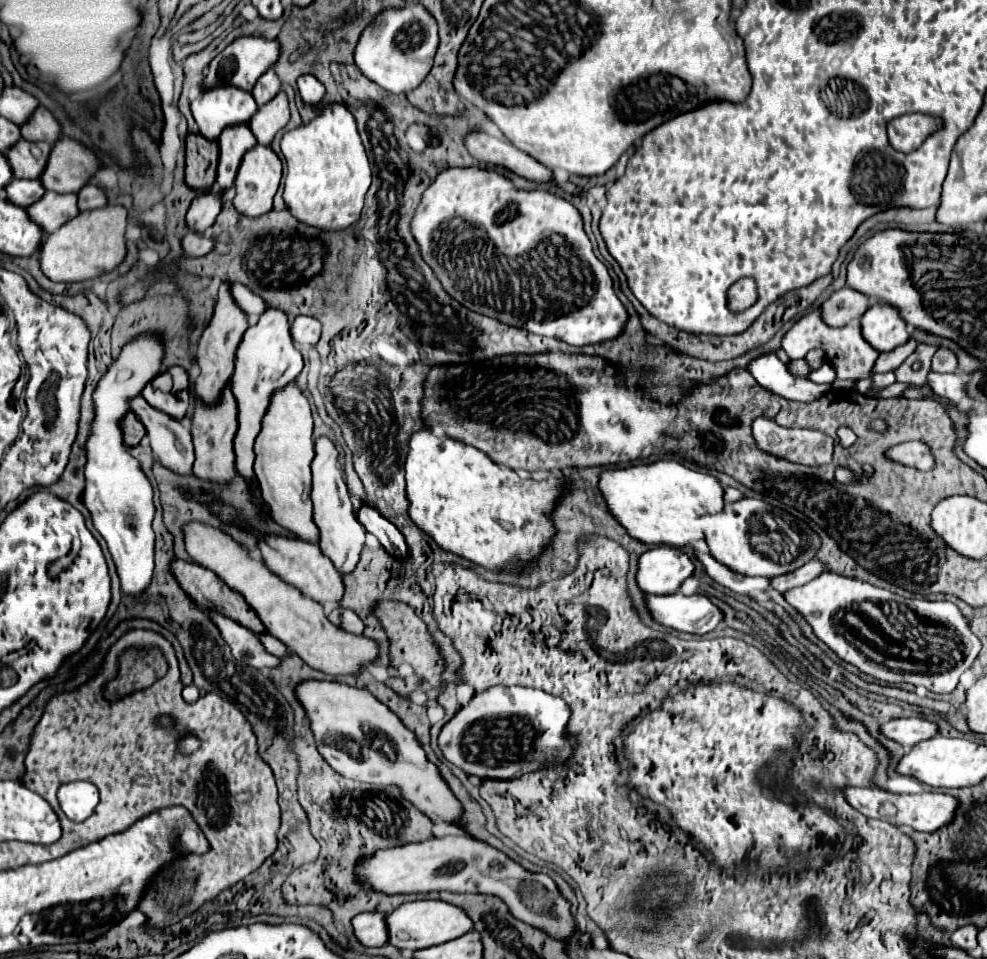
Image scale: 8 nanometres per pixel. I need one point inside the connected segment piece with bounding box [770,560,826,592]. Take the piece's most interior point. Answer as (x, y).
(800, 576)

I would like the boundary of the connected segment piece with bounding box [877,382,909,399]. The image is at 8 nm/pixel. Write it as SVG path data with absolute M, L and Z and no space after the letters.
M895 382L894 384L884 388L884 390L881 390L878 394L878 398L891 398L891 397L900 397L902 396L902 393L909 387L907 384L902 384Z

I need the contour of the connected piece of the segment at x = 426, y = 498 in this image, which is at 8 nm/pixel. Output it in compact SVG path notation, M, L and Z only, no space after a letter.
M428 428L410 438L410 452L406 458L406 494L410 500L410 518L428 536L432 536L438 546L446 548L446 552L454 552L488 570L502 568L514 572L522 564L528 564L534 556L540 556L542 548L554 536L550 514L562 492L562 472L550 472L544 480L532 480L516 474L512 468L492 462L484 452L478 452L472 446L462 446L448 436L438 436Z

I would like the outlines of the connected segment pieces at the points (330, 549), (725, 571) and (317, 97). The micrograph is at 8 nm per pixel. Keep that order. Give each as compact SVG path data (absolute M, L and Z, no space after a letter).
M326 436L316 438L316 456L310 464L312 468L312 504L314 504L314 524L320 532L320 550L324 556L332 560L332 564L338 568L340 574L348 574L356 568L360 550L364 548L366 540L366 528L358 522L358 518L352 512L352 502L346 490L346 482L342 480L342 472L338 468L338 450L334 442Z
M698 540L698 544L692 544L694 548L694 556L700 560L704 572L718 582L720 586L736 592L736 594L752 594L752 592L764 592L768 590L768 580L766 578L750 578L738 572L732 572L730 568L726 568L724 564L718 564L708 552L706 552L706 544L704 540Z
M302 76L298 78L298 92L304 104L308 106L318 106L320 100L324 98L324 88L314 80L314 76Z

